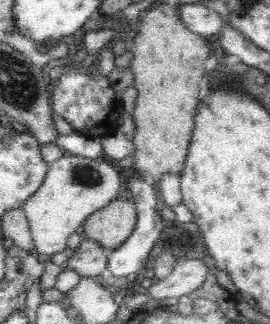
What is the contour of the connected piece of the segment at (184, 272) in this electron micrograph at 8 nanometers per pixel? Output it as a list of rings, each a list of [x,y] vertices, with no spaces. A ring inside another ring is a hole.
[[[176,257],[176,259],[167,277],[153,279],[150,287],[144,290],[151,299],[158,301],[166,297],[178,298],[196,290],[203,283],[206,274],[210,272],[200,260],[185,257]]]

